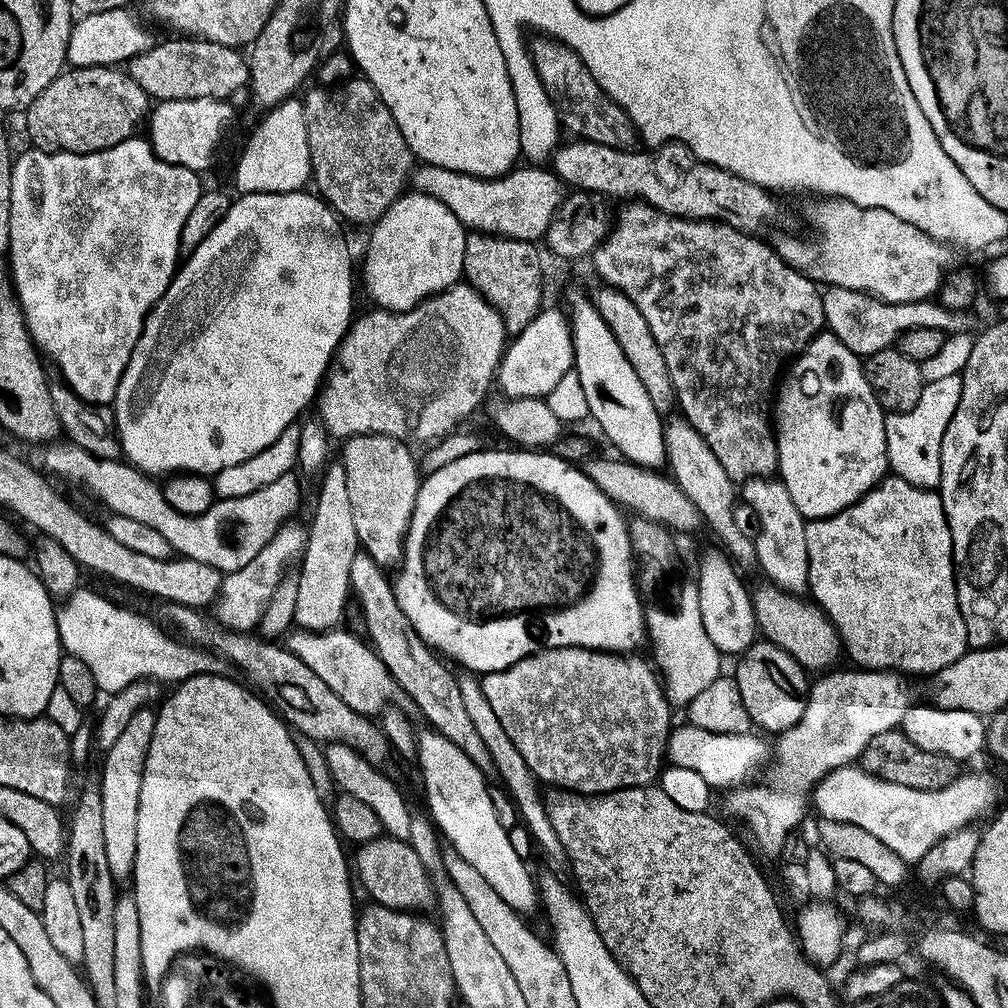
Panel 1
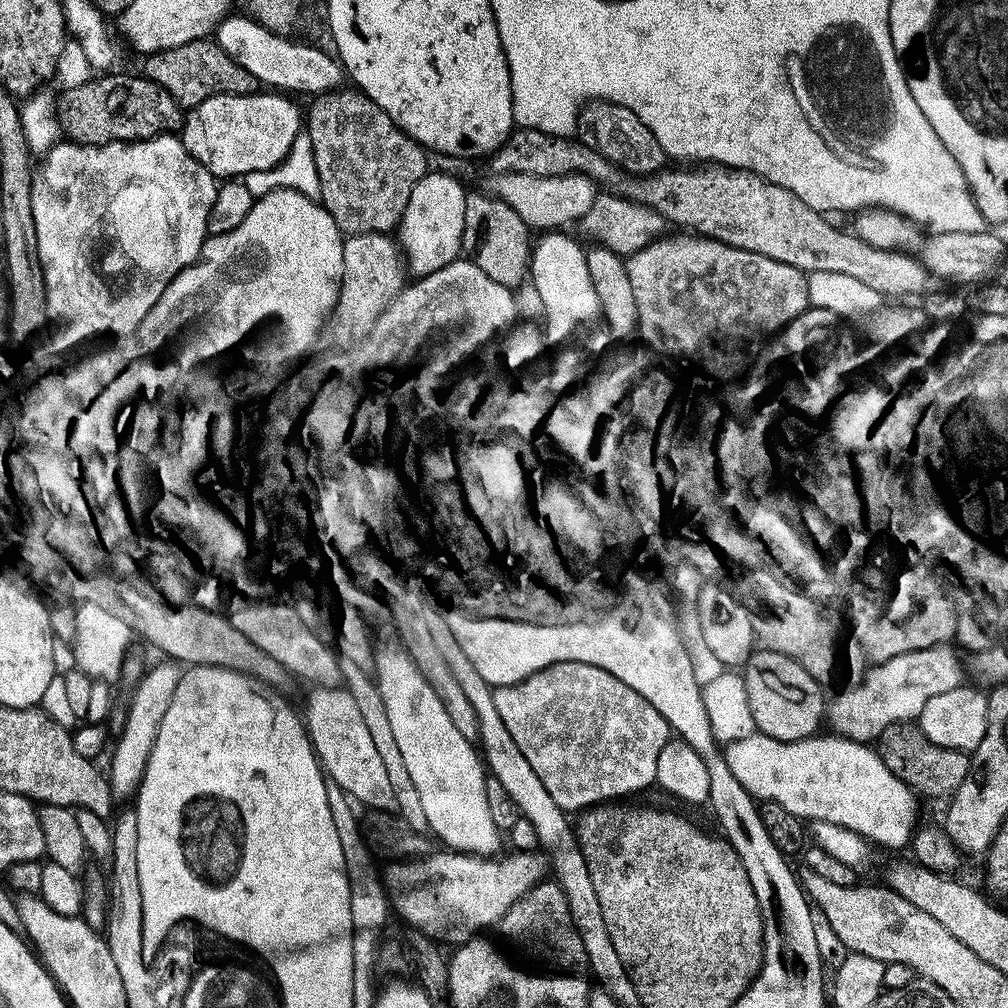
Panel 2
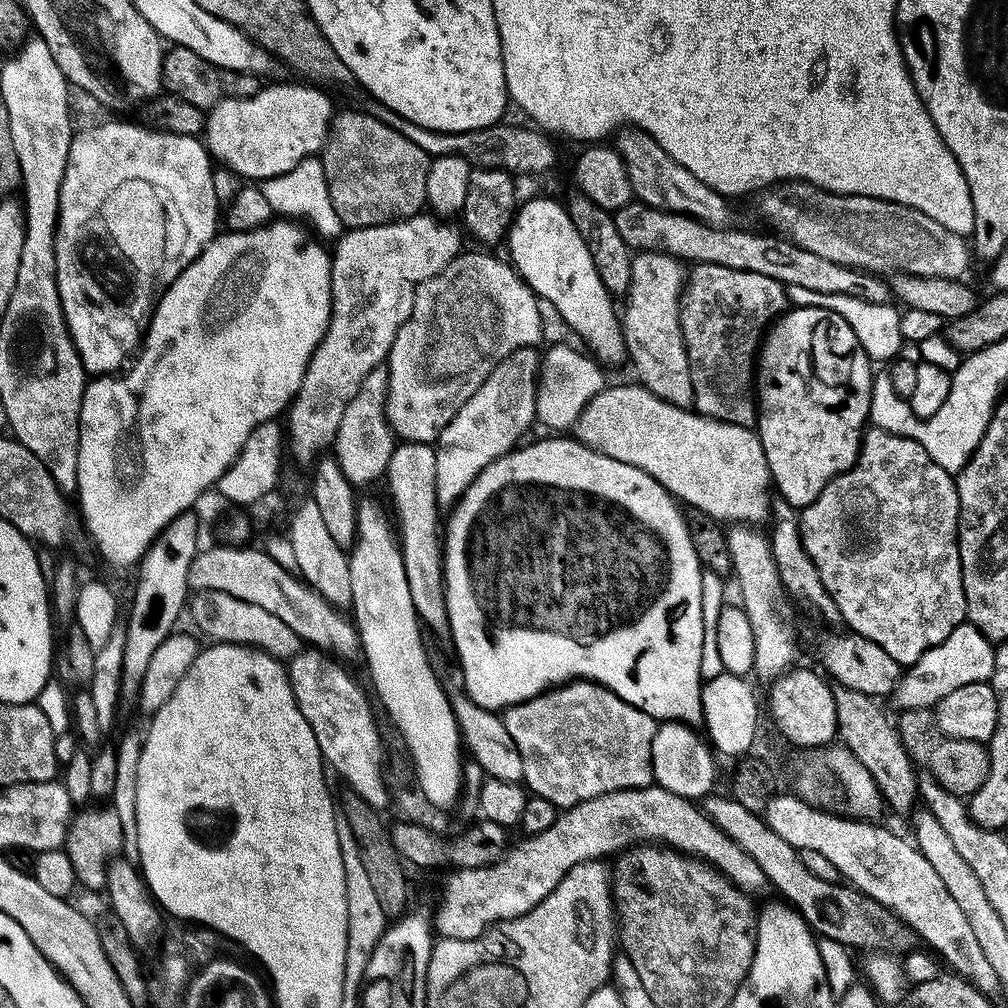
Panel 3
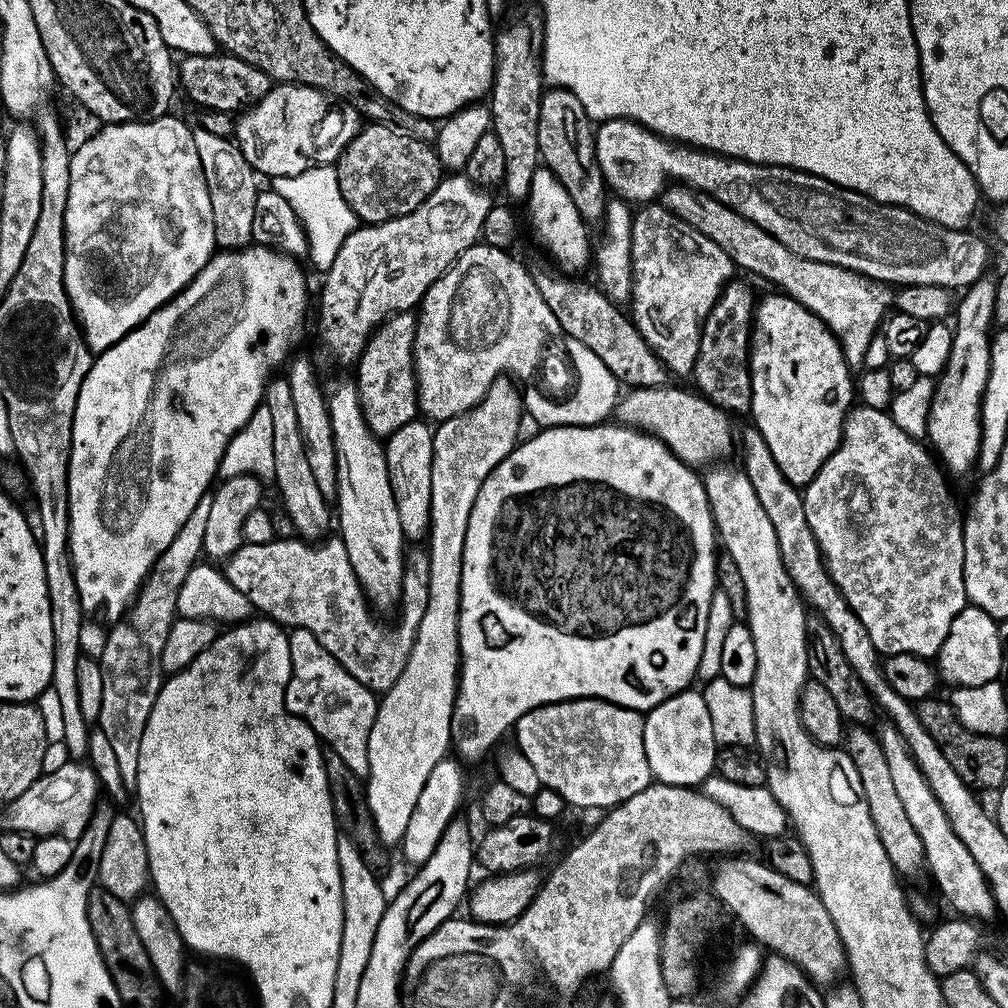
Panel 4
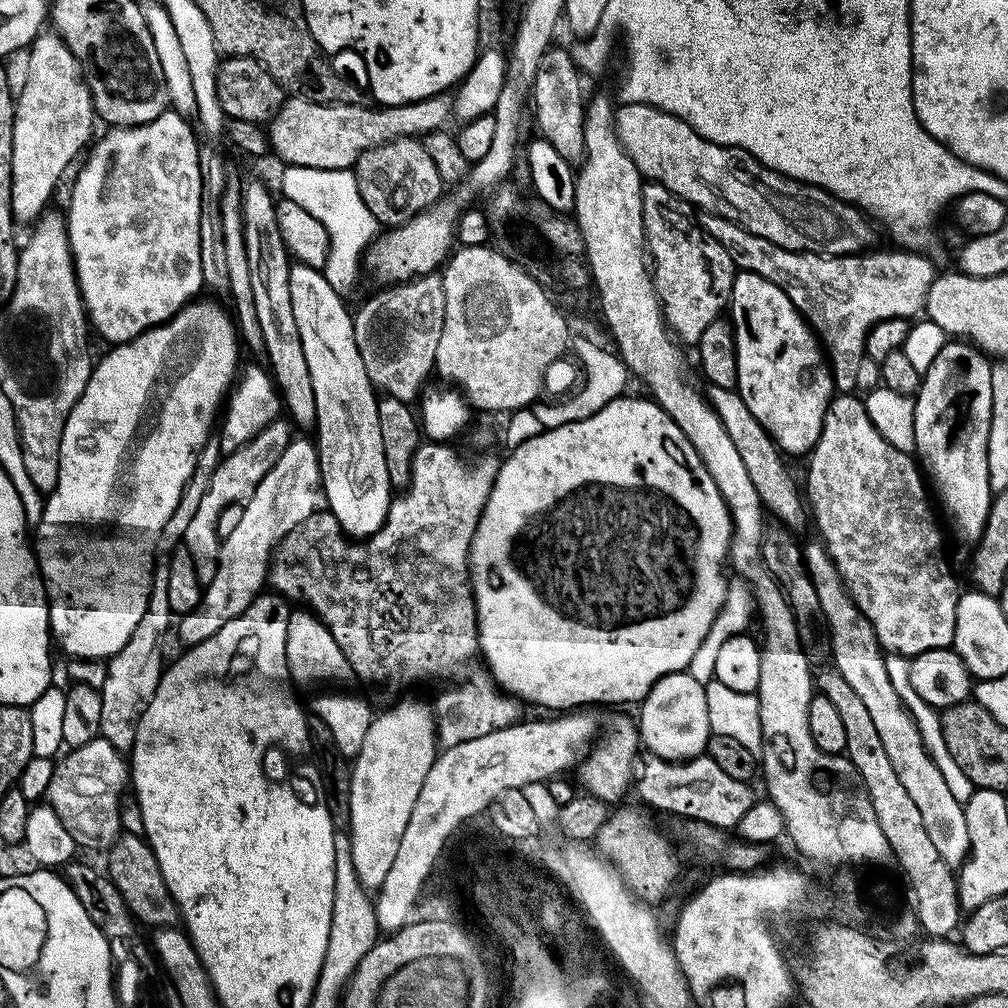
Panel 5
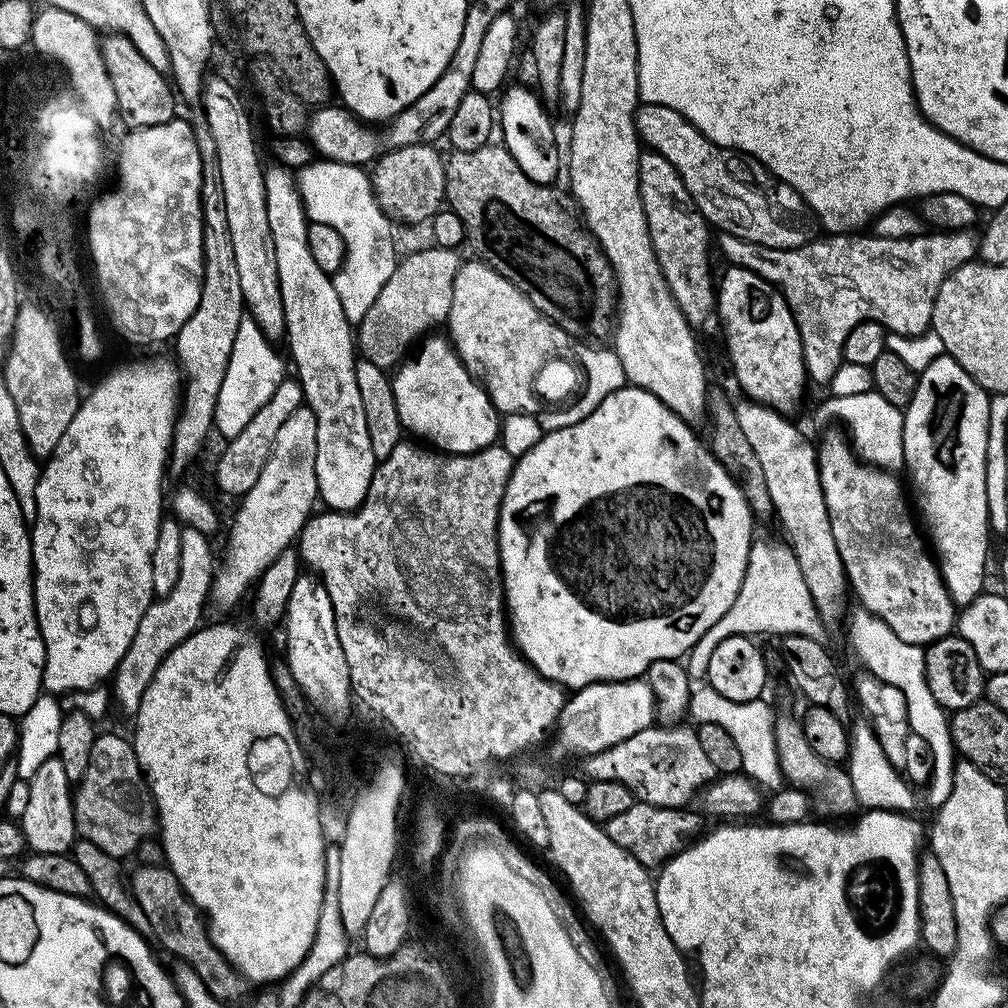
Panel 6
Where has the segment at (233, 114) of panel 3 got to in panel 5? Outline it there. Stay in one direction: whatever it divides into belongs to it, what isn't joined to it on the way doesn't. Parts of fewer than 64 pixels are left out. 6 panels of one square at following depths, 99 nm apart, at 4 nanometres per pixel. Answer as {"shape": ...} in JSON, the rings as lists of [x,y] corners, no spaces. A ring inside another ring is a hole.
{"shape":[[[299,94],[285,99],[266,128],[271,151],[277,152],[285,160],[285,165],[294,168],[348,170],[366,150],[377,148],[391,140],[422,138],[431,132],[439,132],[452,116],[452,96],[448,94],[431,96],[416,104],[371,106],[372,108],[344,103],[320,104],[317,100],[305,100]]]}

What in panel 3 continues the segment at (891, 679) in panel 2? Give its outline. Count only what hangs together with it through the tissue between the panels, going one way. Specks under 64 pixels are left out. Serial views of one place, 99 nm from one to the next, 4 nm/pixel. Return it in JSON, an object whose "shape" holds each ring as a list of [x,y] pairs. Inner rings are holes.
{"shape":[[[967,622],[960,624],[938,646],[926,650],[926,654],[922,654],[922,658],[918,658],[901,675],[894,693],[897,709],[932,708],[939,700],[946,698],[946,694],[959,690],[961,686],[991,681],[995,665],[993,641],[987,640],[974,625]]]}

